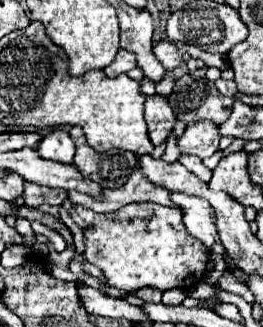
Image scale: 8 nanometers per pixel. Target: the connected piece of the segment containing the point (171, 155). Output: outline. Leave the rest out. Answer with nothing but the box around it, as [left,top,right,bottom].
[163,135,181,163]

